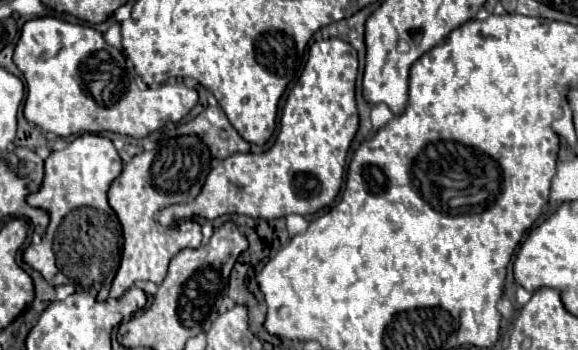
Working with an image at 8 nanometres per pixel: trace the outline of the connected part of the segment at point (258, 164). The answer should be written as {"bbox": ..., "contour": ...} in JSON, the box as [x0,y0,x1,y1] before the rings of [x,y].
{"bbox":[159,37,359,225],"contour":[[[335,37],[315,41],[309,49],[307,65],[283,107],[275,145],[265,153],[227,157],[211,169],[197,199],[163,209],[159,221],[169,221],[167,225],[171,225],[173,219],[215,219],[227,213],[277,219],[291,213],[311,215],[331,205],[341,189],[347,151],[359,129],[355,105],[357,69],[357,51],[347,41]]]}

